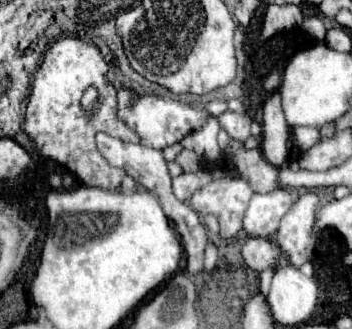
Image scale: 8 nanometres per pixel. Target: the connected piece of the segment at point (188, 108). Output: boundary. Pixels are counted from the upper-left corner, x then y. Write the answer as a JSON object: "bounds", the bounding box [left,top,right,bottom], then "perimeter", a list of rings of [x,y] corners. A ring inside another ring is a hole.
{"bounds":[117,87,209,149],"perimeter":[[[121,87],[117,91],[117,99],[119,99],[119,119],[141,135],[141,145],[153,149],[163,149],[173,143],[179,143],[189,131],[201,129],[209,117],[209,113],[197,105],[189,105],[169,97],[153,97],[147,93],[137,93],[129,87]],[[133,95],[139,97],[135,103],[133,103]]]}

